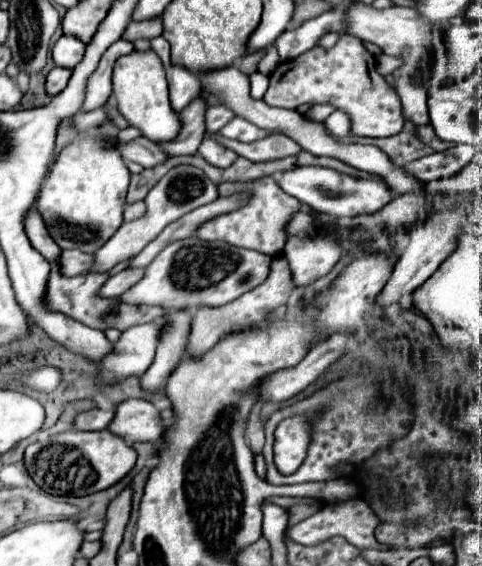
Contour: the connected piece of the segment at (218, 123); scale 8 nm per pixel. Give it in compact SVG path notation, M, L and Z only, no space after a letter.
M215 104L215 106L209 106L207 108L207 114L205 114L205 124L207 124L207 132L219 132L235 114L223 106L223 104Z

